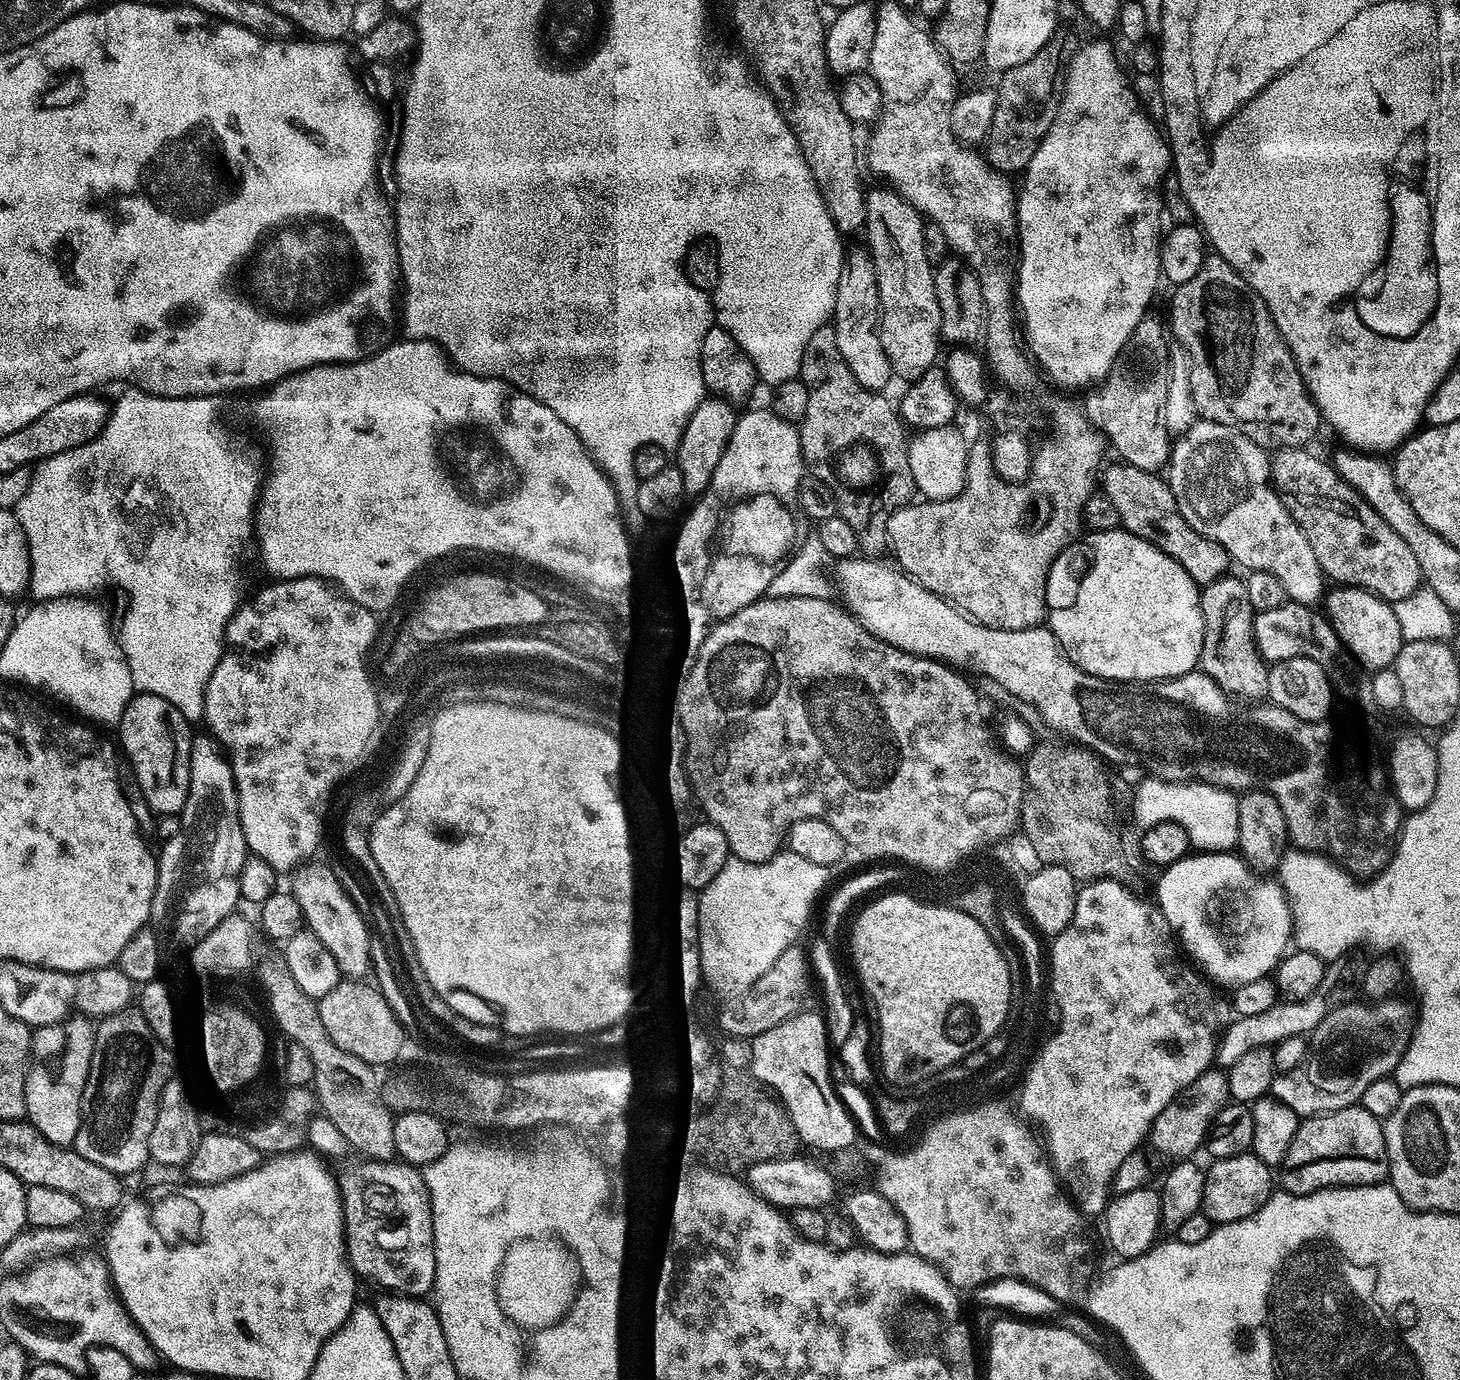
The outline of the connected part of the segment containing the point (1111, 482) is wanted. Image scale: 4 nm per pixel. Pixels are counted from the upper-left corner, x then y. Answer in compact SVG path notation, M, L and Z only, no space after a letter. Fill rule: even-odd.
M1123 462L1115 463L1105 472L1103 469L1102 488L1104 484L1104 492L1125 532L1161 548L1167 556L1174 558L1174 562L1184 567L1186 574L1196 579L1197 585L1208 584L1229 571L1230 561L1222 548L1198 534L1198 530L1182 518L1178 502L1174 502L1174 494L1163 475L1138 470L1138 466Z

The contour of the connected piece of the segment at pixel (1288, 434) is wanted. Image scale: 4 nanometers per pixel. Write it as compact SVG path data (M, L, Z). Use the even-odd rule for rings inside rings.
M1215 254L1209 255L1205 259L1202 270L1198 270L1198 274L1194 274L1194 278L1190 278L1190 282L1175 285L1173 292L1176 293L1172 296L1172 324L1170 320L1170 330L1175 339L1176 336L1180 339L1177 340L1179 347L1185 348L1190 358L1190 387L1194 390L1194 406L1197 413L1205 420L1213 420L1219 424L1236 428L1240 432L1245 432L1257 446L1265 450L1299 448L1307 445L1309 443L1307 440L1319 430L1320 424L1322 428L1320 410L1317 408L1313 394L1305 383L1304 375L1300 373L1300 367L1296 365L1296 359L1292 356L1287 342L1282 338L1282 334L1278 330L1278 326L1274 322L1264 299L1236 273L1234 266L1230 266L1230 262L1226 262L1221 256Z

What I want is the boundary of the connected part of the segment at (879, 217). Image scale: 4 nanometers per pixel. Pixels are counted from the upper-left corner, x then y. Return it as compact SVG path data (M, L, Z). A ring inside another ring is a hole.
M869 187L864 197L867 251L876 271L880 295L880 337L893 373L897 377L915 378L933 367L941 355L942 314L938 310L938 294L934 290L934 264L926 258L925 217L896 188L885 187Z

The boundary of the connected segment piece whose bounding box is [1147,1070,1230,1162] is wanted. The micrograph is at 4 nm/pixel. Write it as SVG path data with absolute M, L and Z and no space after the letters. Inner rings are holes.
M1220 1070L1206 1071L1198 1078L1194 1078L1188 1089L1179 1092L1170 1102L1170 1106L1166 1106L1162 1114L1158 1114L1158 1118L1148 1132L1147 1143L1152 1144L1153 1150L1158 1155L1165 1156L1168 1162L1195 1157L1197 1155L1195 1152L1199 1148L1201 1150L1205 1143L1216 1116L1229 1103L1227 1075Z

